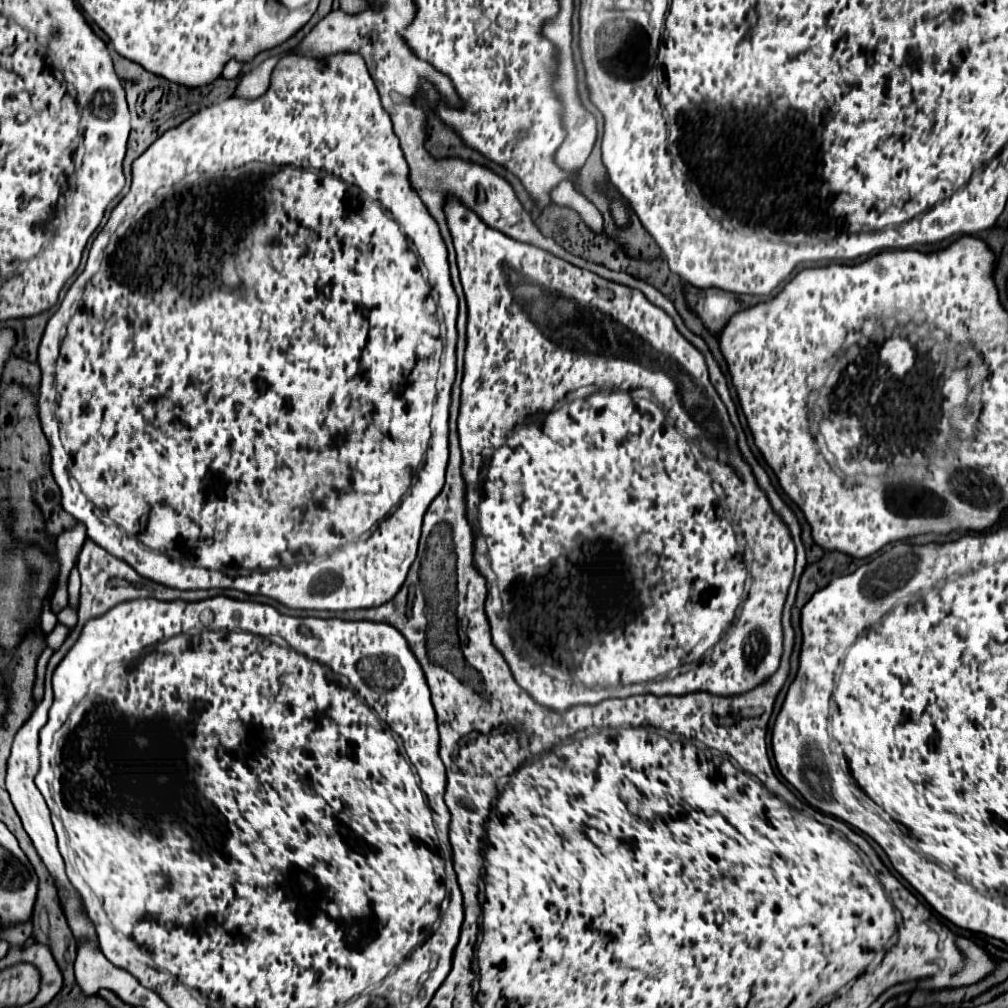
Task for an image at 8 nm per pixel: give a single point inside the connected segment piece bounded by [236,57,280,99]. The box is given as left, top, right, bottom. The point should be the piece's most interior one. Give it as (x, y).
(253, 84)

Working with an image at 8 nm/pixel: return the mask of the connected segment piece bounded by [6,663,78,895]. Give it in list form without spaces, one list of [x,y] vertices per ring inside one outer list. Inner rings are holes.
[[[50,663],[48,665],[48,669],[46,669],[46,693],[44,693],[44,699],[42,699],[42,703],[34,709],[34,713],[32,713],[32,717],[18,729],[18,733],[16,733],[16,737],[14,737],[14,743],[12,743],[12,753],[10,753],[10,759],[8,759],[8,771],[6,771],[6,789],[8,789],[8,793],[10,793],[10,799],[12,799],[12,803],[14,803],[14,809],[18,811],[18,817],[22,819],[22,825],[24,825],[24,831],[30,835],[30,839],[32,839],[32,843],[34,843],[34,847],[36,847],[36,851],[38,851],[38,855],[42,857],[42,861],[44,861],[44,865],[48,867],[48,871],[52,873],[52,877],[54,877],[54,881],[58,883],[62,883],[70,893],[74,893],[74,895],[78,895],[74,889],[72,889],[72,885],[70,885],[70,881],[68,881],[68,877],[66,877],[66,873],[64,873],[64,861],[62,861],[62,855],[60,855],[60,851],[58,851],[58,845],[56,845],[56,833],[54,833],[54,829],[52,829],[52,821],[50,821],[50,811],[48,811],[48,805],[46,805],[46,801],[44,801],[44,797],[40,795],[40,791],[38,791],[38,787],[34,785],[34,777],[36,777],[36,773],[38,773],[38,769],[40,769],[40,753],[38,753],[38,731],[46,725],[46,721],[48,721],[48,709],[50,709],[50,705],[52,705],[52,687],[50,687],[50,675],[52,675],[52,671],[54,671],[54,663]]]

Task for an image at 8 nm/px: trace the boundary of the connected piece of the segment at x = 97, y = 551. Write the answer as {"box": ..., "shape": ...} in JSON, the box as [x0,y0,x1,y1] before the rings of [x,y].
{"box":[60,539,156,653],"shape":[[[86,539],[80,557],[78,557],[78,571],[82,577],[82,589],[80,589],[80,605],[78,605],[78,625],[70,631],[70,635],[66,637],[64,645],[60,647],[60,653],[64,653],[68,647],[72,647],[72,643],[78,639],[82,627],[86,621],[100,617],[102,613],[110,611],[112,607],[116,607],[122,601],[128,599],[138,599],[138,597],[154,597],[156,591],[156,583],[150,579],[140,577],[128,563],[116,559],[114,555],[110,555],[106,549],[102,549],[100,545],[96,545],[94,541]]]}

